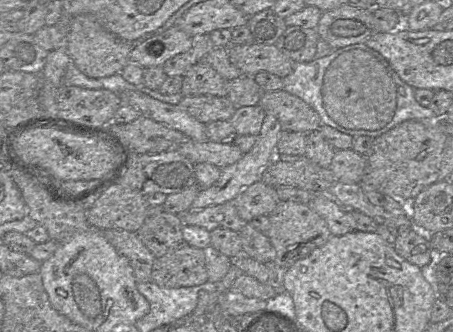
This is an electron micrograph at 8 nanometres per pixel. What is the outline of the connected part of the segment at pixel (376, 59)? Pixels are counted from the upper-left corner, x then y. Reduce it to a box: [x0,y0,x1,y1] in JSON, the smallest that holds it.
[282,43,436,138]

